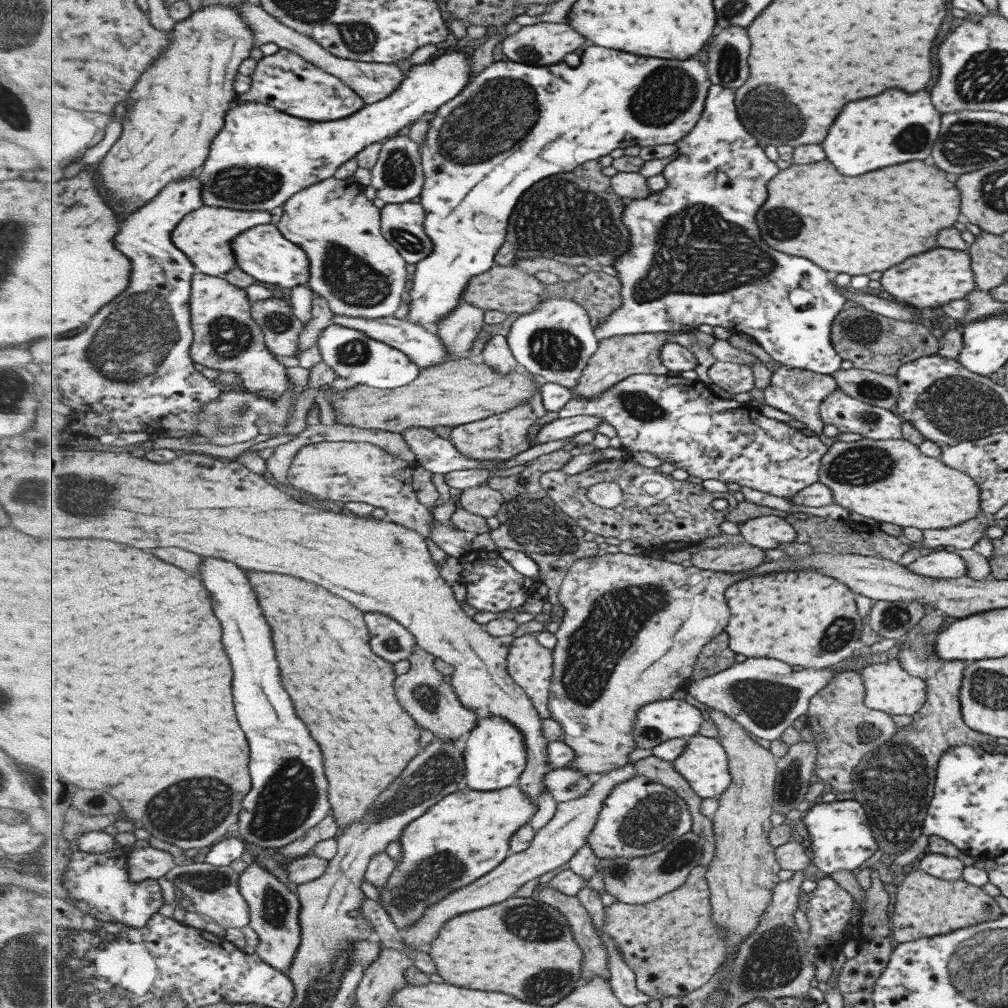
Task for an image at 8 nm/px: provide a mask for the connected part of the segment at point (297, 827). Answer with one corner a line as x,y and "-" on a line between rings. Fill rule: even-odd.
205,557
199,570
205,586
213,594
212,600
217,610
217,618
221,618
225,626
225,650
229,650
233,670
235,670
233,692
237,698
237,716
243,730
249,734
249,742
251,742
249,768
251,768
252,790
245,798
244,810
240,814
240,823
236,830
245,840
265,850
266,848
280,850
305,837
309,830
316,828
332,813
332,804
328,800
330,783
325,771
323,750
319,742
311,736
307,724
297,716
293,700
281,684
281,670
273,648
273,632
263,616
257,591
249,581
247,571
233,562
215,557

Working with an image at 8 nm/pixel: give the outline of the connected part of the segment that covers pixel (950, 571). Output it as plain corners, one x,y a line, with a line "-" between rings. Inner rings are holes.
950,549
933,550
905,567
915,574
931,578
957,578
967,574
965,561

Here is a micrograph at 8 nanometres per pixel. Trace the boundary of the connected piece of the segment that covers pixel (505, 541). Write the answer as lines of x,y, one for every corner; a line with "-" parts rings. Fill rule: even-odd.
568,447
560,448
548,454
541,455
533,460
521,474
510,477
491,477
486,484
495,490
502,491
507,498
504,506
497,513
500,522
497,529
492,530
490,537
496,546
501,548
513,548
519,552
525,552
537,562
541,569
541,581
549,588
548,604
560,602
560,590
569,569
579,559
592,557
599,552
599,544
591,540
585,540
585,529
573,520
551,494
541,485
541,476
545,473
561,470
569,460
573,458
569,454

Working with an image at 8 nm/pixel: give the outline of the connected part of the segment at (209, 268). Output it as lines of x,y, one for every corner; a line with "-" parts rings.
203,206
189,213
173,231
173,242
177,248
185,252
188,258
197,268
198,273
221,277
237,266
235,254
231,248
231,240
239,236
241,232
259,226
259,224
271,224
273,214
271,212
257,212
257,210
229,210
229,208
215,208
215,206

